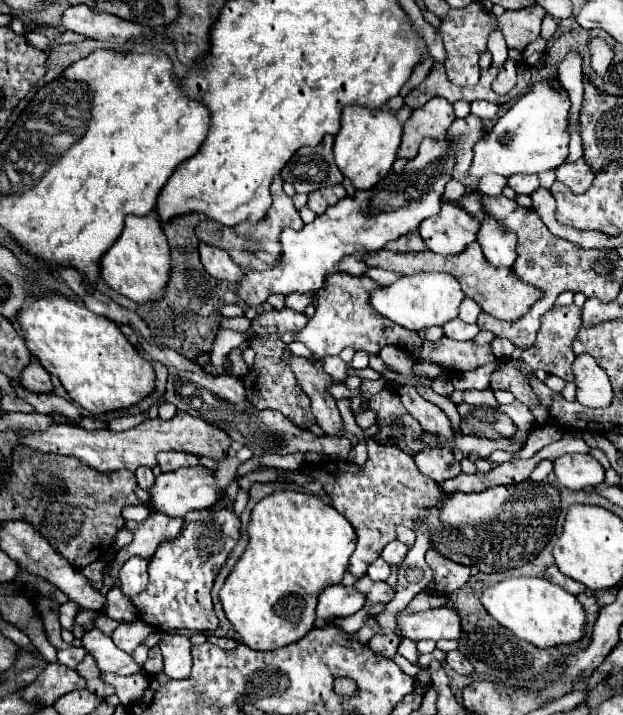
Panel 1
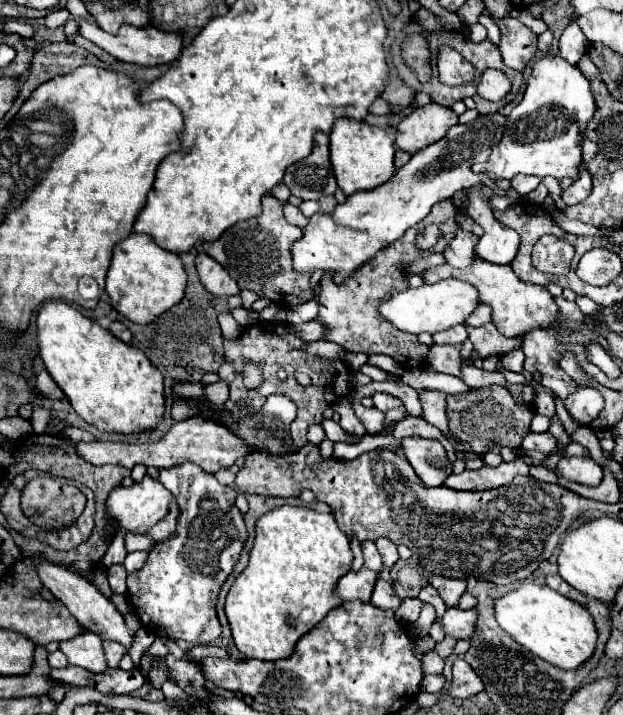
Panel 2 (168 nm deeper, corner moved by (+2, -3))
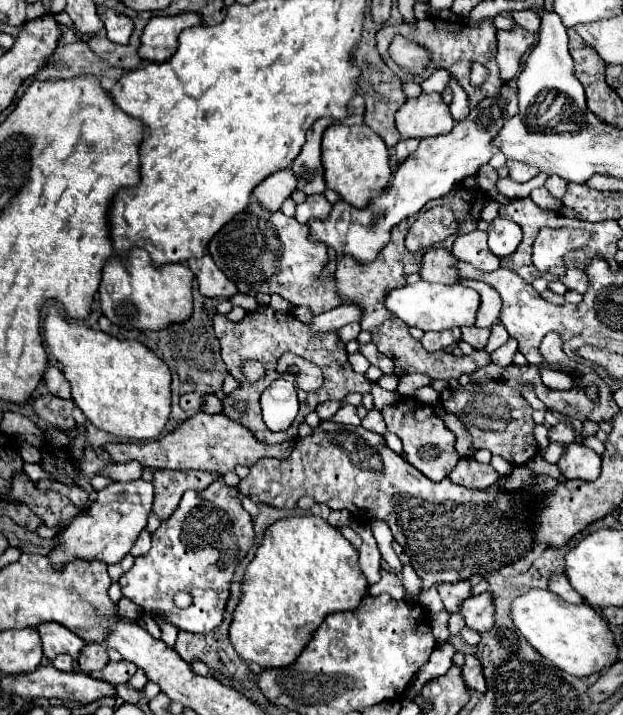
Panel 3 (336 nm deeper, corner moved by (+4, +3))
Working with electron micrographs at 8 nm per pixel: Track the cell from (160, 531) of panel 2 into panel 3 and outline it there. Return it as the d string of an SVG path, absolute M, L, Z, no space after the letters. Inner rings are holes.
M157 470L155 478L153 478L153 486L155 486L153 512L157 514L157 518L161 522L167 520L177 510L179 500L187 488L205 490L215 478L217 478L217 474L197 472L197 470L189 470L189 472Z

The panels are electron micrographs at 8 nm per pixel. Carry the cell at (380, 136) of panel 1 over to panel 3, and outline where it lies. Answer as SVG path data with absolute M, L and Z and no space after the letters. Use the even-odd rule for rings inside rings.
M331 124L323 134L323 166L327 188L335 190L345 202L351 202L357 208L363 208L375 198L391 178L389 166L389 148L367 124L361 126L343 126Z

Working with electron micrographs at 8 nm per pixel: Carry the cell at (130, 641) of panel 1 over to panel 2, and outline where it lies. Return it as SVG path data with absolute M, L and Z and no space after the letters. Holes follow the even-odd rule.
M103 642L103 650L105 650L105 656L107 656L109 668L117 668L123 654L127 654L127 648L121 648L121 644L117 644L117 642Z

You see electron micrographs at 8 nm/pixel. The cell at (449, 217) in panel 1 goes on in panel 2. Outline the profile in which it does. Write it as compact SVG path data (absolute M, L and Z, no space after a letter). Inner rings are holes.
M457 230L457 236L451 240L451 244L445 248L445 258L447 264L455 268L467 268L475 260L475 246L477 246L477 236L473 236L467 230Z

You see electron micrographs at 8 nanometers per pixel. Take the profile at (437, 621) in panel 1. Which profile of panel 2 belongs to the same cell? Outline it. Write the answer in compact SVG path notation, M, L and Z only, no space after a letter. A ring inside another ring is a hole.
M449 608L443 616L443 628L447 634L455 638L471 638L477 624L477 610L461 610Z

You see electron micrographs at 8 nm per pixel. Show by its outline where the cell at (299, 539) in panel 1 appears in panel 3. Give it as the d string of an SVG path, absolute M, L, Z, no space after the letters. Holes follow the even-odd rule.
M289 516L281 518L265 530L263 542L259 544L255 558L245 570L245 580L241 582L241 598L233 612L233 622L229 626L231 644L243 660L251 660L261 668L289 666L301 654L311 638L311 632L323 622L331 612L355 610L367 592L363 574L357 568L357 550L321 516Z

